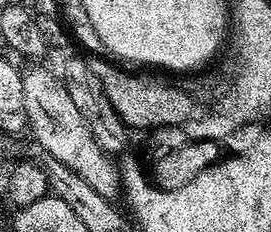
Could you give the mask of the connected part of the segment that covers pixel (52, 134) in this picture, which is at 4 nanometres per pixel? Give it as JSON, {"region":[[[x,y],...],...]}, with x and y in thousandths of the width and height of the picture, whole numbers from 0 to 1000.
{"region":[[[129,272],[114,289],[118,297],[81,302],[77,379],[92,388],[92,496],[107,573],[144,603],[140,638],[277,737],[362,841],[435,853],[446,832],[439,711],[410,698],[421,690],[384,642],[358,634],[358,599],[343,599],[328,530],[314,530],[299,478],[284,478],[284,444],[269,444],[221,319],[207,302],[199,315],[196,302],[170,297],[159,272]]]}

